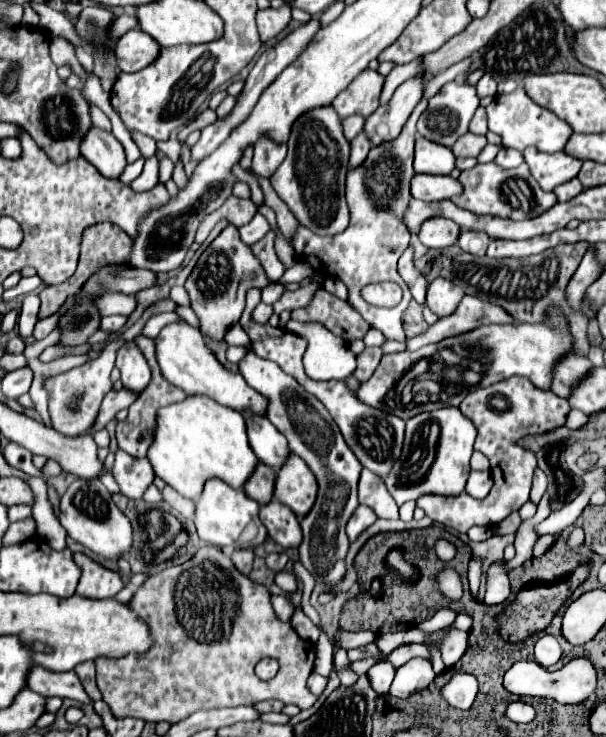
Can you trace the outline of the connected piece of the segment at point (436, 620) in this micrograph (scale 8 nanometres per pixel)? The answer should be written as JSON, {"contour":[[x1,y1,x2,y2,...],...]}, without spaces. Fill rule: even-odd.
{"contour":[[440,608,432,618,418,624,418,628,426,630,426,632,434,632,434,630,440,630,440,628,448,628,454,624,454,620,457,613,450,608]]}

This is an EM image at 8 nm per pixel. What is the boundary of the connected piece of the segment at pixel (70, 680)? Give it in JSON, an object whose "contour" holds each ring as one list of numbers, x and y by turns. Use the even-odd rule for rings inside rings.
{"contour":[[36,666,28,676,28,688,38,694,44,694,46,698,58,696,58,698,76,700,80,704,92,702,84,692,76,672,50,672,44,670,42,666]]}

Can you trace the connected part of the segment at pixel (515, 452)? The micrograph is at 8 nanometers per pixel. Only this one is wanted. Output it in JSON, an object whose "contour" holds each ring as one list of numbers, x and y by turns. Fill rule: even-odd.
{"contour":[[508,378,488,388,478,388,470,392,462,404,458,406,460,412,470,418,478,430,478,444,476,450,484,452,492,462,492,478,494,486,488,498,474,500,472,496,456,496,456,498,440,498,440,496,424,496,418,498,418,506,438,524,454,528,460,534,466,534,472,526,496,526,508,514,522,508,528,502,532,476,536,470,536,456,532,450,516,446,516,440,527,435,546,434,566,424,566,416,570,414,570,404,554,392,542,392,528,382,528,378]]}

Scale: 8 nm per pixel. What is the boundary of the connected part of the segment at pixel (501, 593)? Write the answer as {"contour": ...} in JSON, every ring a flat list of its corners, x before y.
{"contour":[[496,562,488,572,488,584,486,584,486,596,484,596,486,606,502,604,510,596,510,580,504,572,504,566,506,562]]}

